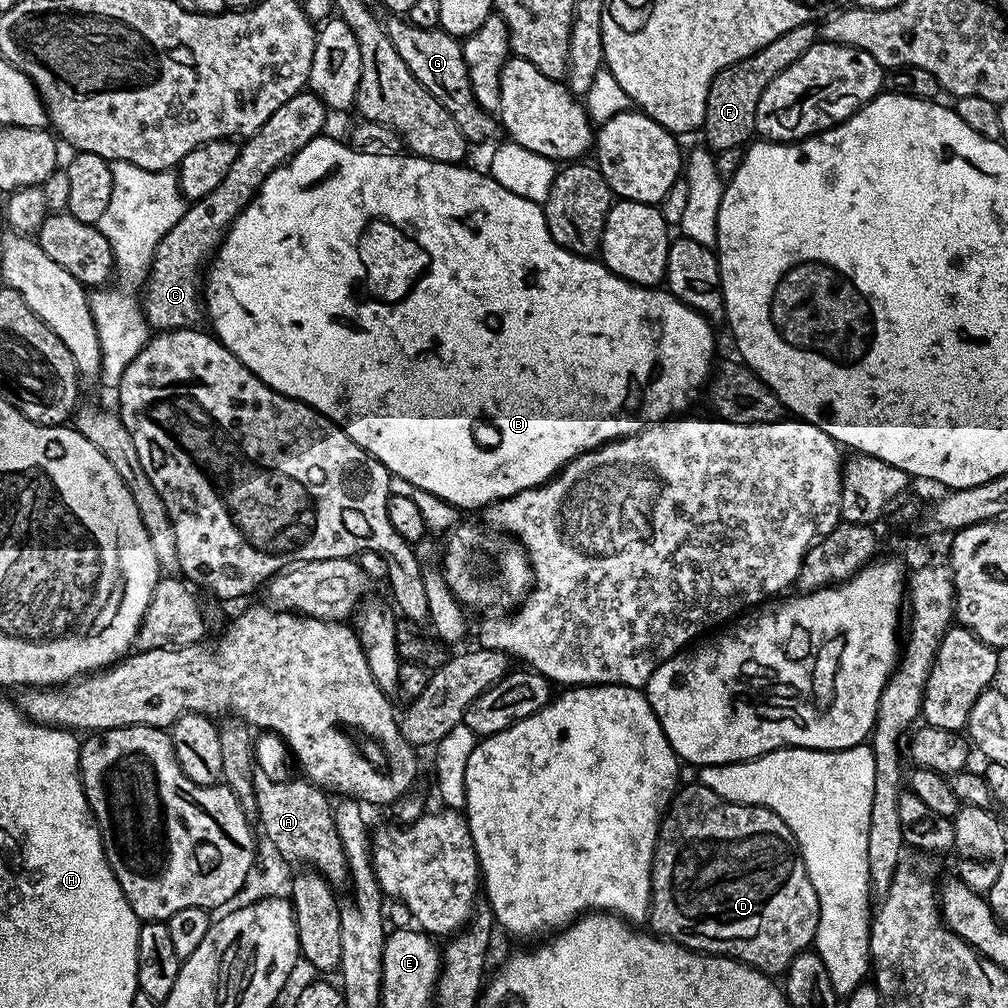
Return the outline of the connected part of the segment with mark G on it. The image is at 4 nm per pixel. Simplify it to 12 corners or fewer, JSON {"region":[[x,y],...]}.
{"region":[[392,14],[394,50],[465,140],[498,132],[474,98],[461,41]]}

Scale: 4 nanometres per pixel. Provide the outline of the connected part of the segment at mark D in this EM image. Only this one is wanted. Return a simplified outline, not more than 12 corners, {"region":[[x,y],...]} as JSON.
{"region":[[699,782],[652,859],[651,931],[783,974],[820,917],[790,826]]}

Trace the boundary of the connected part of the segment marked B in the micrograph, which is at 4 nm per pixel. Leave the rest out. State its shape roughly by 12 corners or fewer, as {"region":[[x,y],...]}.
{"region":[[316,136],[216,339],[483,510],[683,413],[709,317],[491,174]]}

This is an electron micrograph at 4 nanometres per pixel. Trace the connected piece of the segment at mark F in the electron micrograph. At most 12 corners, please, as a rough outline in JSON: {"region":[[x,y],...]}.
{"region":[[815,23],[779,33],[708,87],[702,133],[713,153],[747,145],[758,98],[818,43]]}

